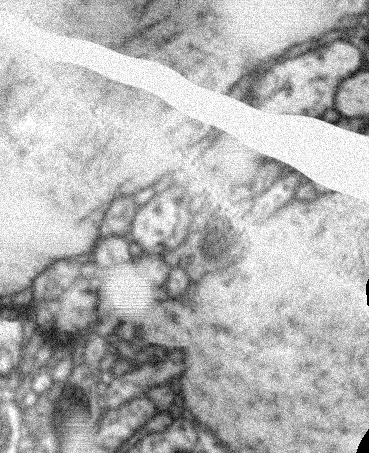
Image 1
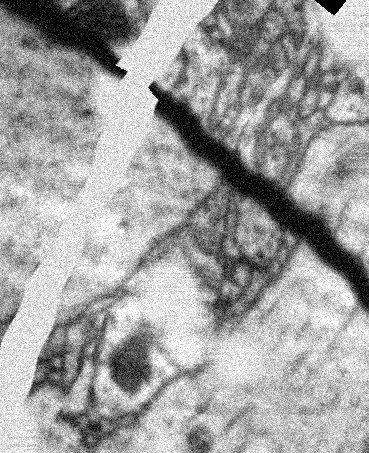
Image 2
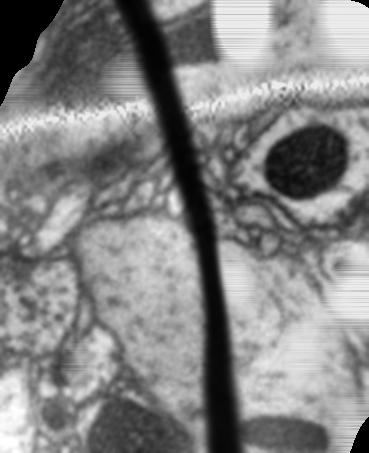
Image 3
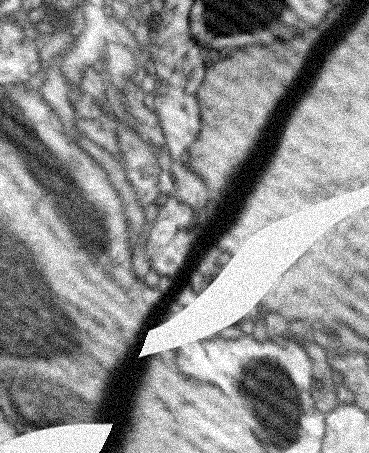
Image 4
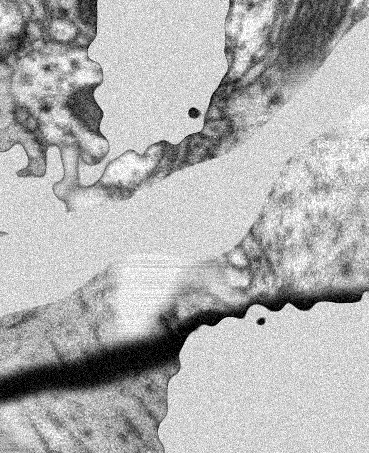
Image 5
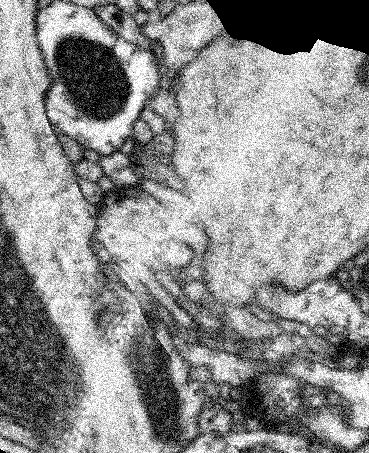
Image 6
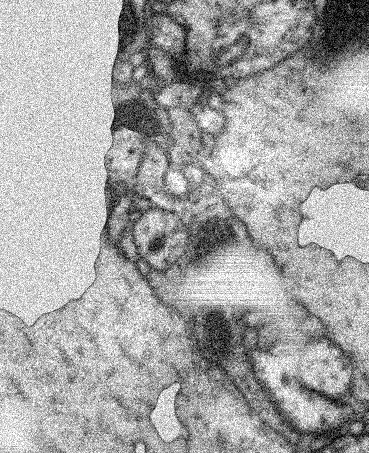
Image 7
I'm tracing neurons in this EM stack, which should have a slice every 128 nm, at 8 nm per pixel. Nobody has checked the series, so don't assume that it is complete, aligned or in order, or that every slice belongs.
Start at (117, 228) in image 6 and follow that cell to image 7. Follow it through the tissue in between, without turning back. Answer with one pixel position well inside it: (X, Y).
(160, 237)

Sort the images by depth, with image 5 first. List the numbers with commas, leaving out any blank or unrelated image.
5, 7, 1, 2, 4, 6, 3

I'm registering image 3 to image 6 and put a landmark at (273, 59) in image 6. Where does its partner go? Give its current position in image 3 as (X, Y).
(326, 342)

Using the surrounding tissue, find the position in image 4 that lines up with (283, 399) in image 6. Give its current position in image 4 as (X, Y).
(65, 13)

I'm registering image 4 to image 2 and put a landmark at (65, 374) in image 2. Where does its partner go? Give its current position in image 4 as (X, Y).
(321, 384)

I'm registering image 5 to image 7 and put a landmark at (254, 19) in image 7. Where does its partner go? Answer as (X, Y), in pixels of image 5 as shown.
(242, 23)

